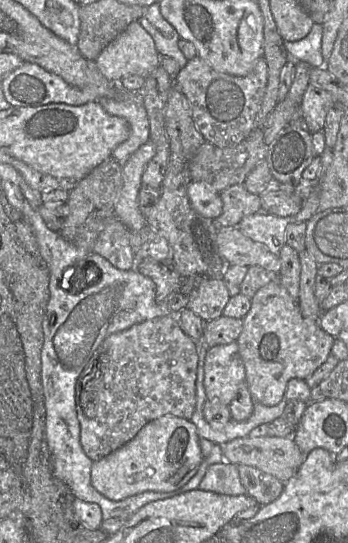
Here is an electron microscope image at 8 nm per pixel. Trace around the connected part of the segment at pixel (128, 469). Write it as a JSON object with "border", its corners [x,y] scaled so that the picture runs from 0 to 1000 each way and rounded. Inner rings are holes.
{"border":[[[480,762],[425,777],[371,814],[270,849],[261,890],[284,908],[325,923],[420,904],[489,906],[529,895],[560,875],[583,845],[560,781]]]}

